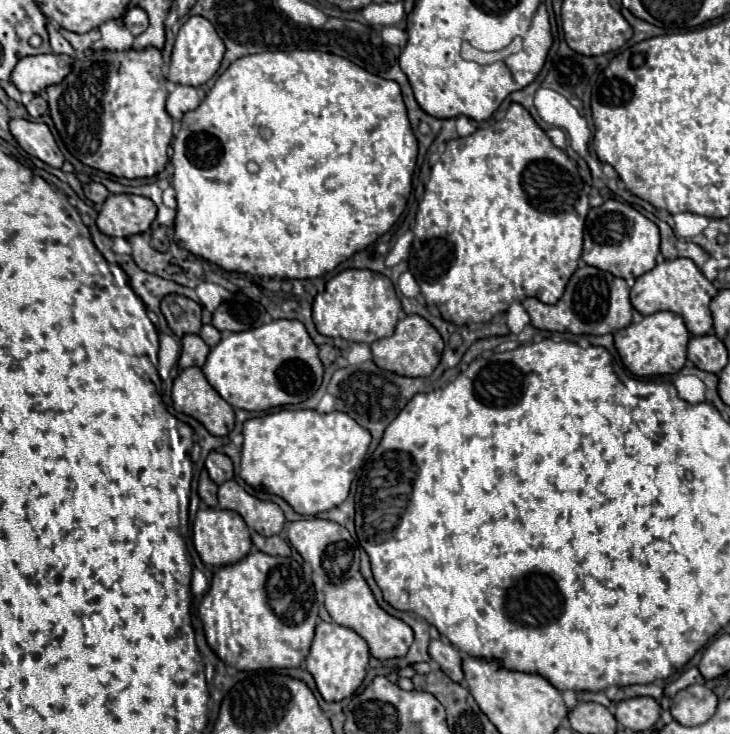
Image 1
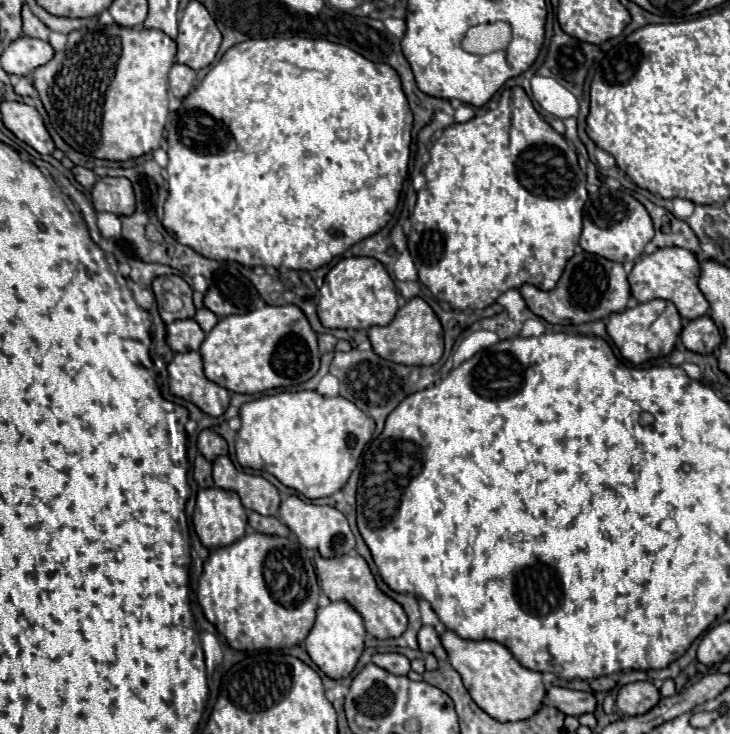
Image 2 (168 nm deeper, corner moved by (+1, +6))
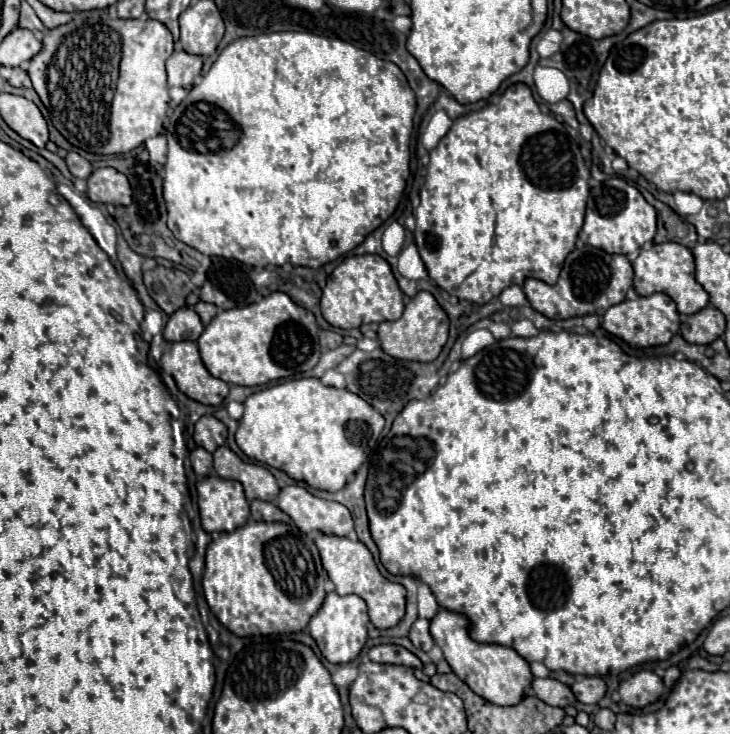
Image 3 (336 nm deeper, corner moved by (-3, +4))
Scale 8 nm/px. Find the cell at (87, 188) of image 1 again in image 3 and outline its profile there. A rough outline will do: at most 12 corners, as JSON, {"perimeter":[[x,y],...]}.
{"perimeter":[[68,152],[66,166],[76,178],[86,180],[92,164],[76,152]]}

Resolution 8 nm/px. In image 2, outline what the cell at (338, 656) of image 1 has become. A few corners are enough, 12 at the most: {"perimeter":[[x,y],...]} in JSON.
{"perimeter":[[348,602],[318,608],[306,638],[328,678],[352,674],[362,656],[360,614]]}

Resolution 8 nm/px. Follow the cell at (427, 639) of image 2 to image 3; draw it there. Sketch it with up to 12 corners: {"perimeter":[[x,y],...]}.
{"perimeter":[[418,618],[410,628],[410,640],[416,648],[428,652],[434,640],[430,622]]}

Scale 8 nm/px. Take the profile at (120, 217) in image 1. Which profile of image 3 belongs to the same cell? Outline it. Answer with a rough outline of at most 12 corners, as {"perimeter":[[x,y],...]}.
{"perimeter":[[98,168],[86,180],[88,198],[114,206],[132,202],[116,168]]}

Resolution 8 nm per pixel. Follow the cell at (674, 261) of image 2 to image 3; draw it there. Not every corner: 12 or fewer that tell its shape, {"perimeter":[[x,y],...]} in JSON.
{"perimeter":[[678,242],[640,250],[640,296],[664,292],[680,314],[708,306],[694,256]]}

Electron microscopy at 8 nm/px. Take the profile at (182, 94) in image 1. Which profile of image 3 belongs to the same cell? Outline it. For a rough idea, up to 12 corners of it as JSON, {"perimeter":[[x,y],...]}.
{"perimeter":[[176,48],[166,62],[170,86],[188,90],[202,56]]}

